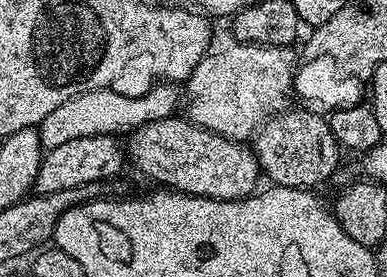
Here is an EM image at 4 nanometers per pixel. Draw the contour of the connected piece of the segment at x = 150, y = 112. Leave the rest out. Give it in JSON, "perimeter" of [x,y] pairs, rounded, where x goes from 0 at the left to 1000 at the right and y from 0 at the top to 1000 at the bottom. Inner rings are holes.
{"perimeter":[[[408,300],[377,343],[339,350],[305,343],[282,321],[264,329],[222,329],[191,343],[191,357],[171,357],[160,386],[129,401],[119,430],[98,455],[103,513],[116,542],[152,531],[160,516],[189,502],[222,502],[233,487],[331,487],[344,466],[377,444],[398,444],[408,430],[429,430],[457,404],[455,375],[468,375],[470,350],[457,310],[444,300]]]}

